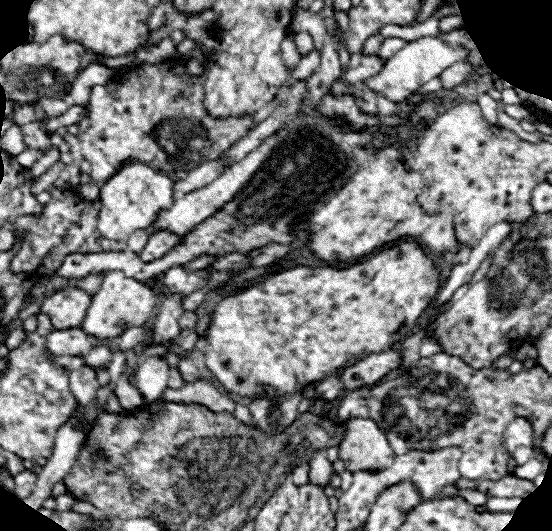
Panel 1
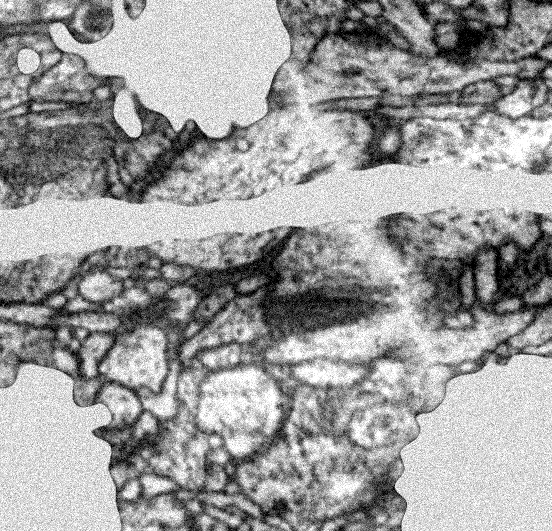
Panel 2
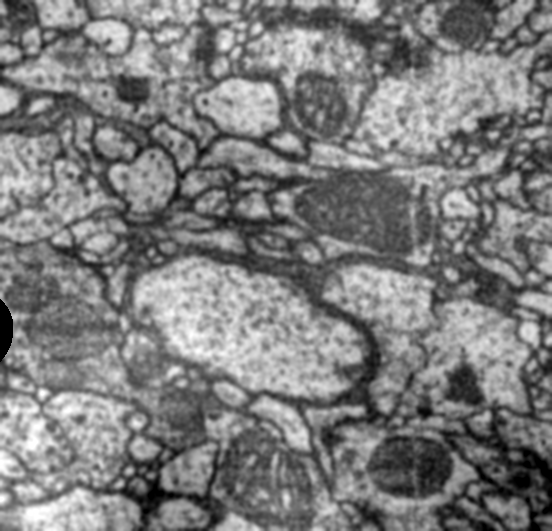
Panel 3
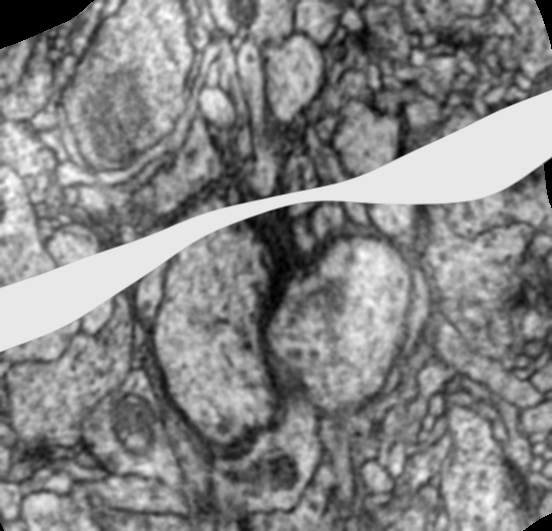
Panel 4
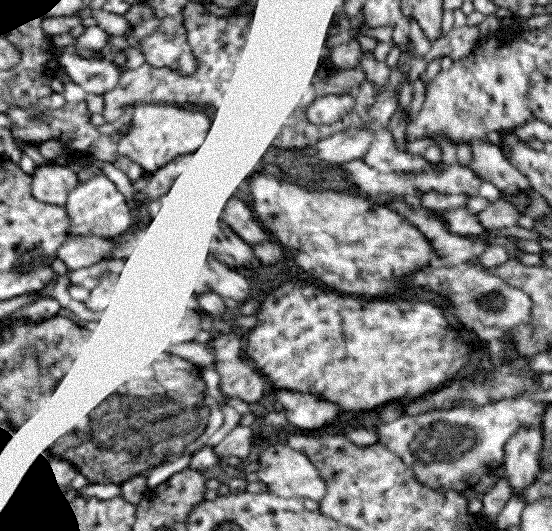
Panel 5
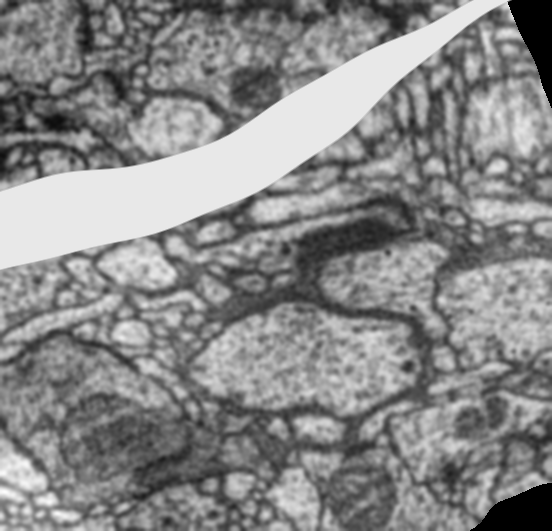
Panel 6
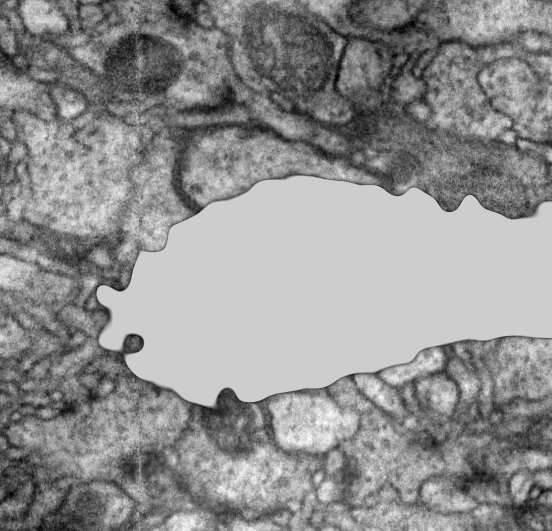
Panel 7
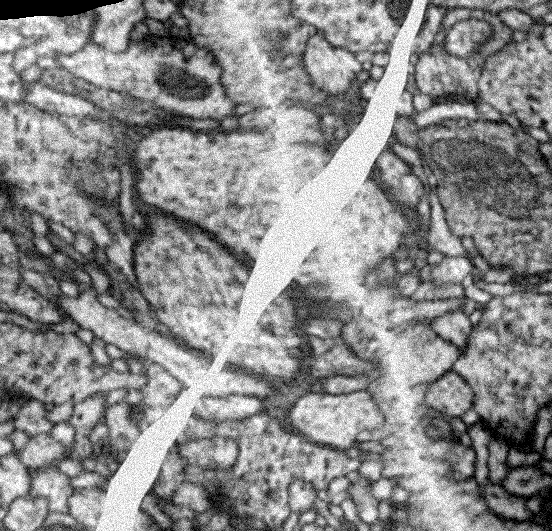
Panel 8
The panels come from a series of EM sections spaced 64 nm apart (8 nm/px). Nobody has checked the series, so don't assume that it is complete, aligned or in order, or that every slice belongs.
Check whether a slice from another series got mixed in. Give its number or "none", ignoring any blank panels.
none

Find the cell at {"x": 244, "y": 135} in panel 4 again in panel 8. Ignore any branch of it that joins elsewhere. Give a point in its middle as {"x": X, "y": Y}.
{"x": 407, "y": 285}

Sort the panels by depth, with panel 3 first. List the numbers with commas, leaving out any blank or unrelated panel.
3, 7, 1, 6, 2, 8, 5, 4

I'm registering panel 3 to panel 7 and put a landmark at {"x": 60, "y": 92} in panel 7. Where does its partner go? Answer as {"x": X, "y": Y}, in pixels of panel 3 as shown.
{"x": 493, "y": 438}

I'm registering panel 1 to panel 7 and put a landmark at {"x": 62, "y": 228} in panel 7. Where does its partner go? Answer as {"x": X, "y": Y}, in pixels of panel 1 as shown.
{"x": 445, "y": 123}

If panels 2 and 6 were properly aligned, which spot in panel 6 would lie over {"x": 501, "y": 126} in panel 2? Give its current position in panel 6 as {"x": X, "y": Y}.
{"x": 542, "y": 344}

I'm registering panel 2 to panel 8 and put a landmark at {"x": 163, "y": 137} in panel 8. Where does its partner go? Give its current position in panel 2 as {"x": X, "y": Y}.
{"x": 350, "y": 117}

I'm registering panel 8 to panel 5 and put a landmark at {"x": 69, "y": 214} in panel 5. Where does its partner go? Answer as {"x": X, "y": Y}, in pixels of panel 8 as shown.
{"x": 449, "y": 362}

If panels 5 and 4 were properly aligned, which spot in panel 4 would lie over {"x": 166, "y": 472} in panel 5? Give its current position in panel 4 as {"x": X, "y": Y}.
{"x": 56, "y": 146}

